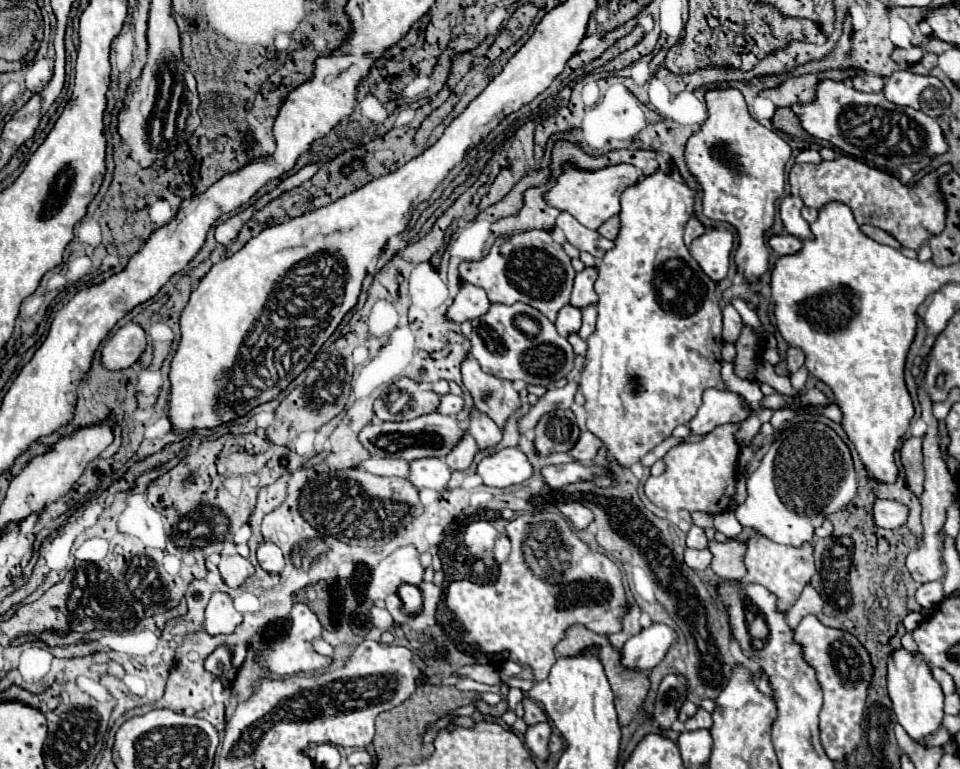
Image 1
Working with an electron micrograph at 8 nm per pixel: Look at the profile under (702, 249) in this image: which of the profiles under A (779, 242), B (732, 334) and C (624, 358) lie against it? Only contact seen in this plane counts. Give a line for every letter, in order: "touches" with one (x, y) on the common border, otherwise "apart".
A: apart
B: apart
C: touches (700, 266)

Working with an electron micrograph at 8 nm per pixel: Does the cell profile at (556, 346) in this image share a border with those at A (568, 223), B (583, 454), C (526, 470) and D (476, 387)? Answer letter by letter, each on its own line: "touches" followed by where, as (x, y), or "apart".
A: apart
B: apart
C: apart
D: touches (489, 373)

